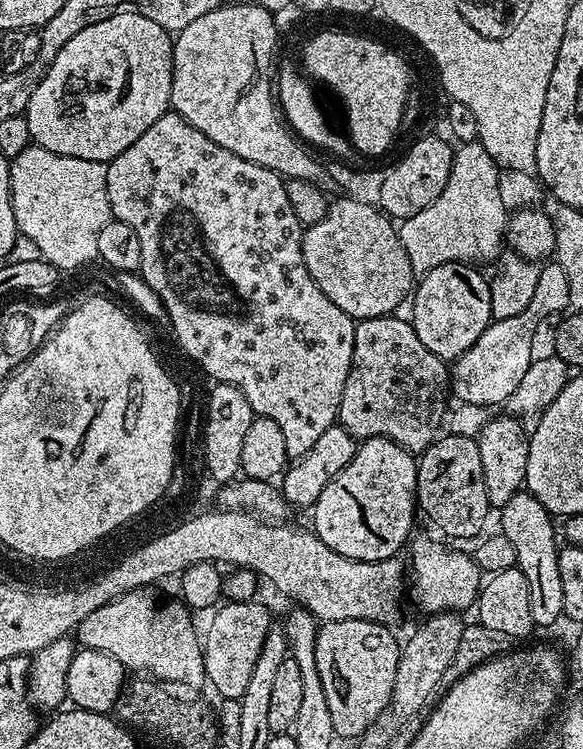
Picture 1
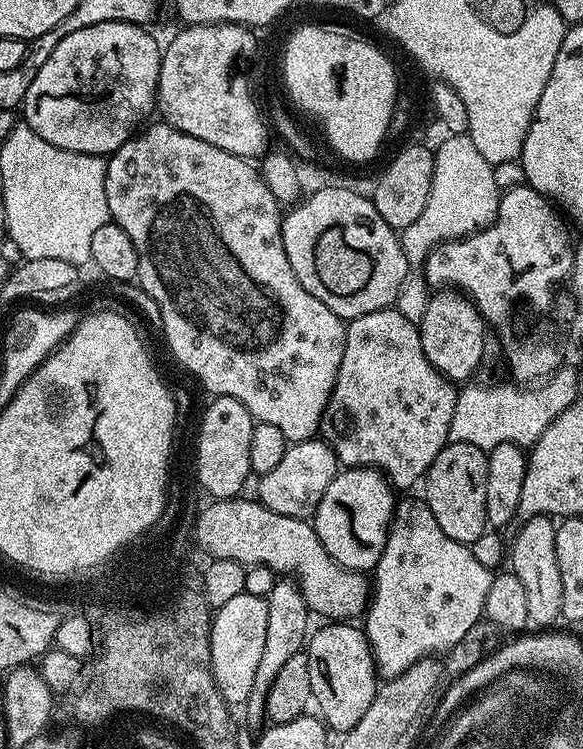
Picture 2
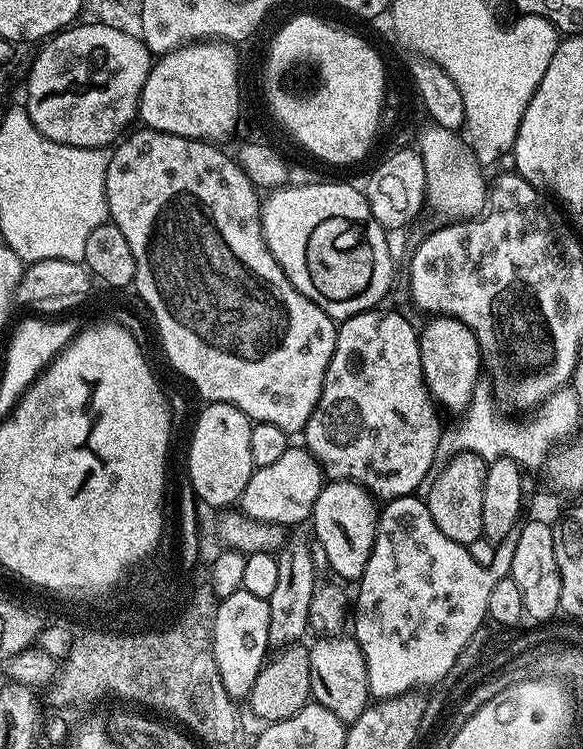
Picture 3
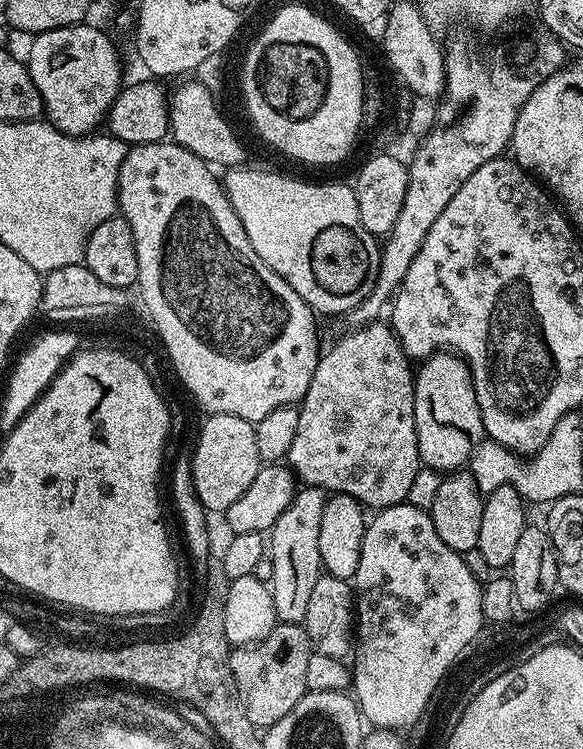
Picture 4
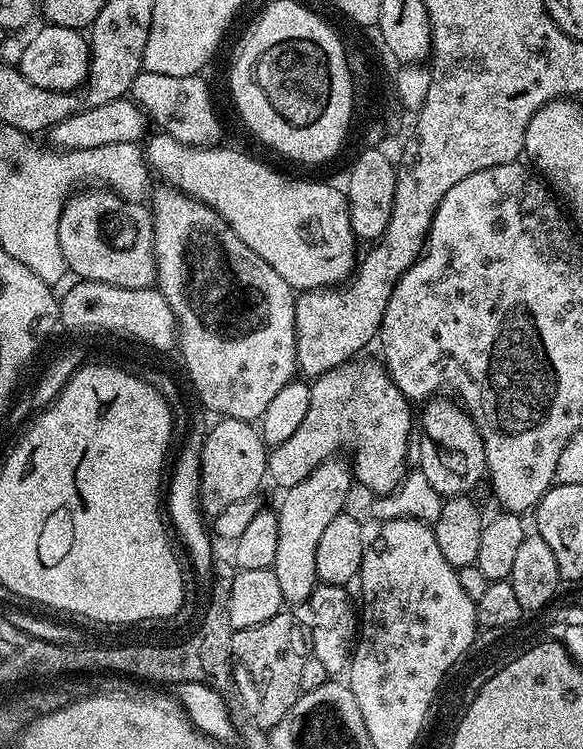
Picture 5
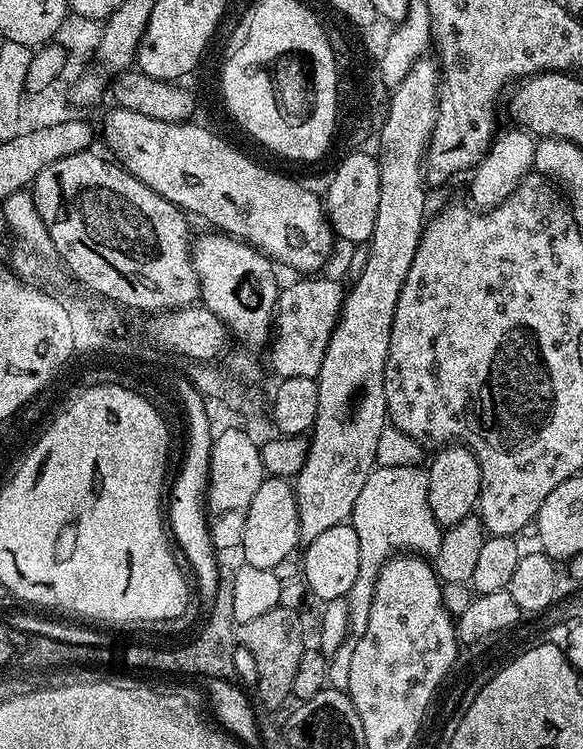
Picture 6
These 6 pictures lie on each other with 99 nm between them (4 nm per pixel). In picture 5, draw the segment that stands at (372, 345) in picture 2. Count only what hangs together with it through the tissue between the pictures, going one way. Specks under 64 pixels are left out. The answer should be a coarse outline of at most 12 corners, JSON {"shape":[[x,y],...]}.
{"shape":[[379,359],[311,381],[267,479],[298,486],[343,448],[359,487],[406,475],[414,408]]}

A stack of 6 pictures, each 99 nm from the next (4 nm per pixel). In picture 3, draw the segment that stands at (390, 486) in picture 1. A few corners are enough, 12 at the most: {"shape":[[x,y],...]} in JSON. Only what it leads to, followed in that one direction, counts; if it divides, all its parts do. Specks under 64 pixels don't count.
{"shape":[[349,480],[325,483],[310,525],[341,581],[370,562],[378,504]]}

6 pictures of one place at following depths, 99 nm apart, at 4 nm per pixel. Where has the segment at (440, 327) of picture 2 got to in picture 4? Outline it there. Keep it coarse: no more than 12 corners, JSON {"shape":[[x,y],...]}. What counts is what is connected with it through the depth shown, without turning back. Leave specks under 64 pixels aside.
{"shape":[[468,363],[415,369],[421,465],[463,469],[486,436]]}

